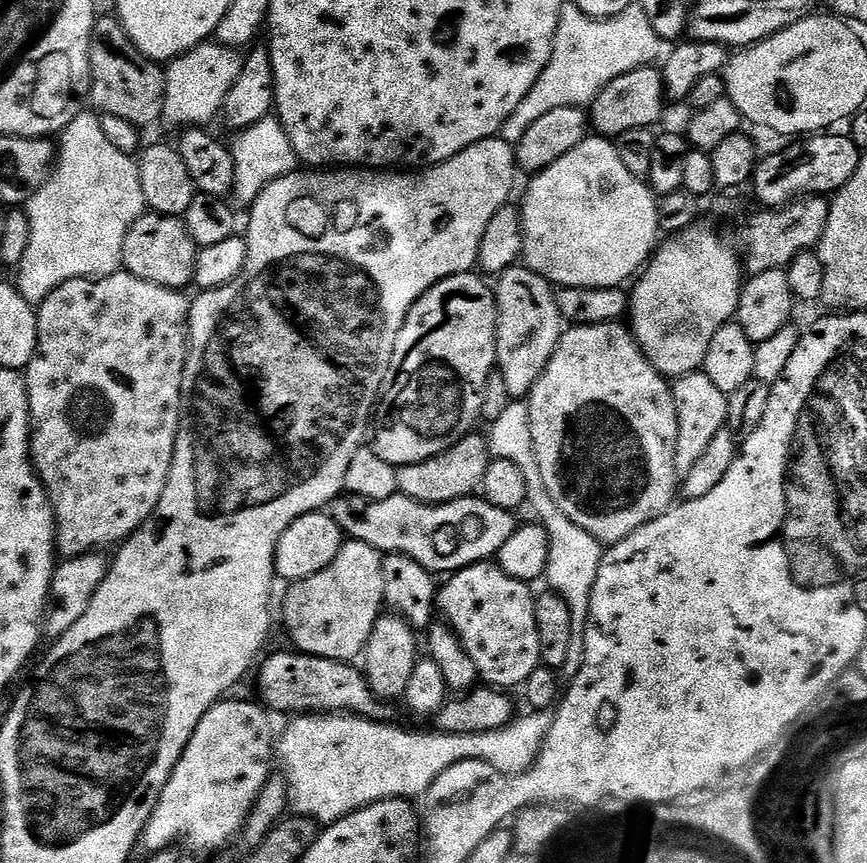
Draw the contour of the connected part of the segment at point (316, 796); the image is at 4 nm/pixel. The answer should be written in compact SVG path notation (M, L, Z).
M533 709L526 712L526 715L517 715L507 724L504 729L486 730L485 732L471 732L470 734L458 734L457 732L442 732L433 730L433 732L407 732L404 728L395 728L392 722L381 722L378 720L365 720L362 716L354 716L351 714L300 714L288 724L288 729L278 736L278 764L284 767L282 773L283 779L288 786L288 802L291 811L298 816L305 816L316 821L317 825L327 826L338 822L342 818L346 818L350 814L357 812L359 808L365 808L371 804L377 804L383 800L408 800L416 796L423 797L428 787L432 785L438 778L438 774L442 774L446 770L450 770L450 766L454 766L463 760L485 760L490 766L494 766L494 770L498 770L502 774L510 774L511 776L520 776L524 772L528 772L532 768L532 764L537 760L541 747L545 742L546 734L549 733L550 726L553 725L554 714L551 709L546 711L538 711Z

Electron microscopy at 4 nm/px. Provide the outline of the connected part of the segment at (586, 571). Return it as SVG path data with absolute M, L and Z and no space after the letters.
M512 401L500 418L491 423L490 434L487 435L488 448L498 448L499 457L512 461L525 475L527 507L532 508L538 516L537 521L543 525L549 536L549 562L545 568L544 576L548 580L547 587L556 595L561 596L570 606L572 619L572 633L570 634L569 652L566 662L558 670L563 683L569 684L578 676L579 670L585 662L585 638L590 619L590 594L594 590L594 578L598 578L598 566L602 562L605 549L593 536L586 534L582 526L570 522L566 514L562 514L554 498L546 489L546 482L542 479L542 472L538 467L537 455L534 454L533 431L530 430L530 416L527 403Z

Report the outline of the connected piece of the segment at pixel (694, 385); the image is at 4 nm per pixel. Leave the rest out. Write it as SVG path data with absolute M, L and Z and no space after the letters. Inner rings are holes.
M703 370L677 376L671 381L674 412L678 414L678 446L674 446L674 470L677 477L690 474L690 469L706 454L718 430L728 427L729 393L718 390Z

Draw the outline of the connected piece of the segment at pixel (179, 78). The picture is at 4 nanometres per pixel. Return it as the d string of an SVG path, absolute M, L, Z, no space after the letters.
M219 42L202 43L171 61L164 74L163 119L177 124L180 130L208 126L221 115L226 94L230 94L243 65L244 56L237 49Z

